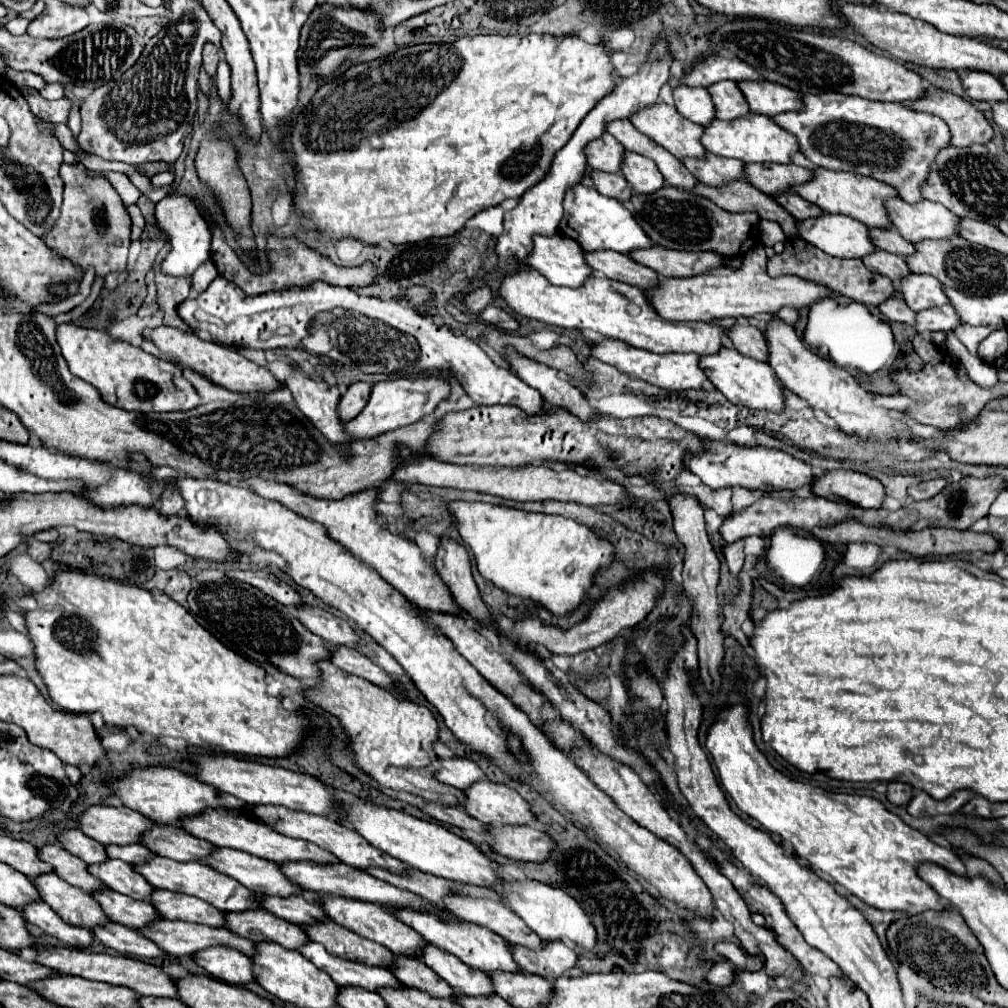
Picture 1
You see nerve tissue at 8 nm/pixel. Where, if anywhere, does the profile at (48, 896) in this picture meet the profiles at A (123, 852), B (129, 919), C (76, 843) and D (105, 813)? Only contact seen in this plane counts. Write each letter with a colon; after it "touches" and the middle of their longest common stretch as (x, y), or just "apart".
A: apart
B: touches (99, 906)
C: apart
D: apart

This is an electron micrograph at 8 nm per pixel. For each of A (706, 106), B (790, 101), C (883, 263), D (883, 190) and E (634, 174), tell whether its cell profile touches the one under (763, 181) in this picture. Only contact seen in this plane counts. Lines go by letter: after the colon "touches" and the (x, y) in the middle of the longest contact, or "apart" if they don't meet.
A: apart
B: apart
C: apart
D: touches (803, 182)
E: apart

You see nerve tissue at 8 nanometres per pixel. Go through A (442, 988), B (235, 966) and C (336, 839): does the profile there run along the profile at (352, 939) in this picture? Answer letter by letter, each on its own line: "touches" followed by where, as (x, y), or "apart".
A: touches (391, 963)
B: apart
C: apart

